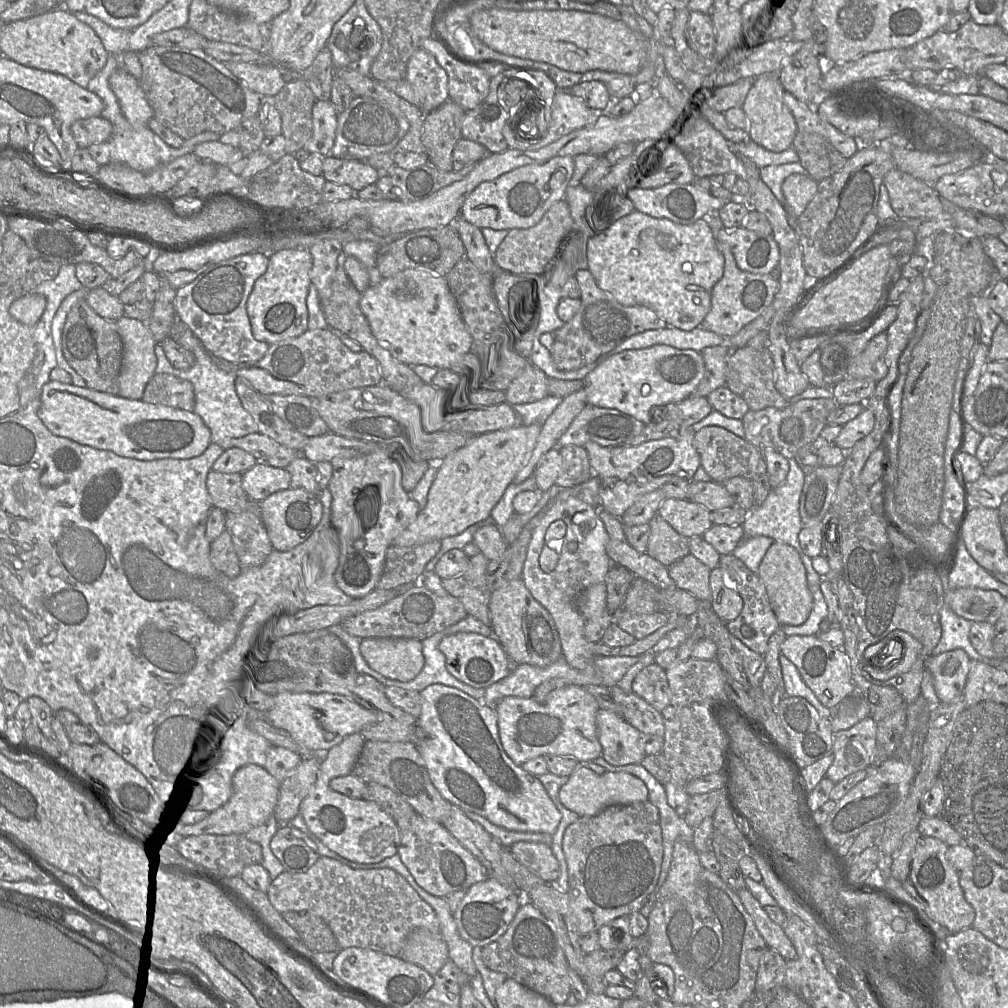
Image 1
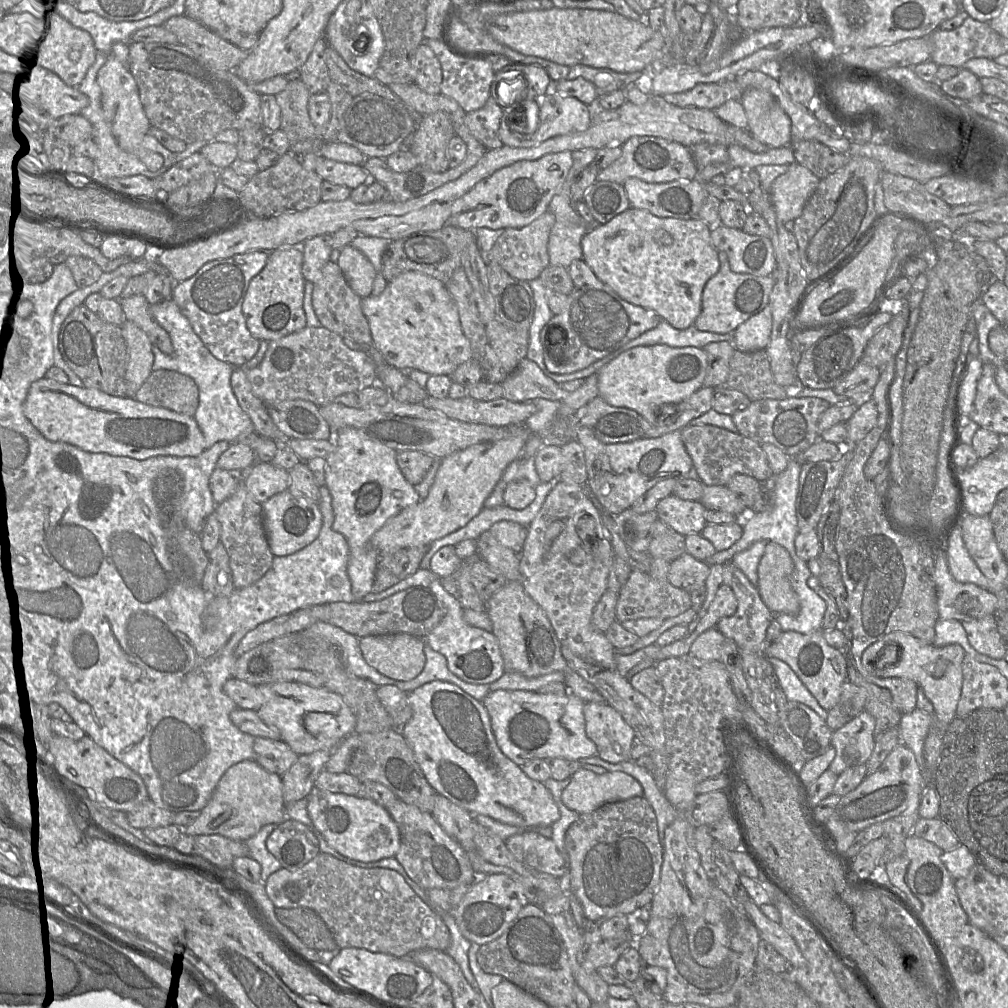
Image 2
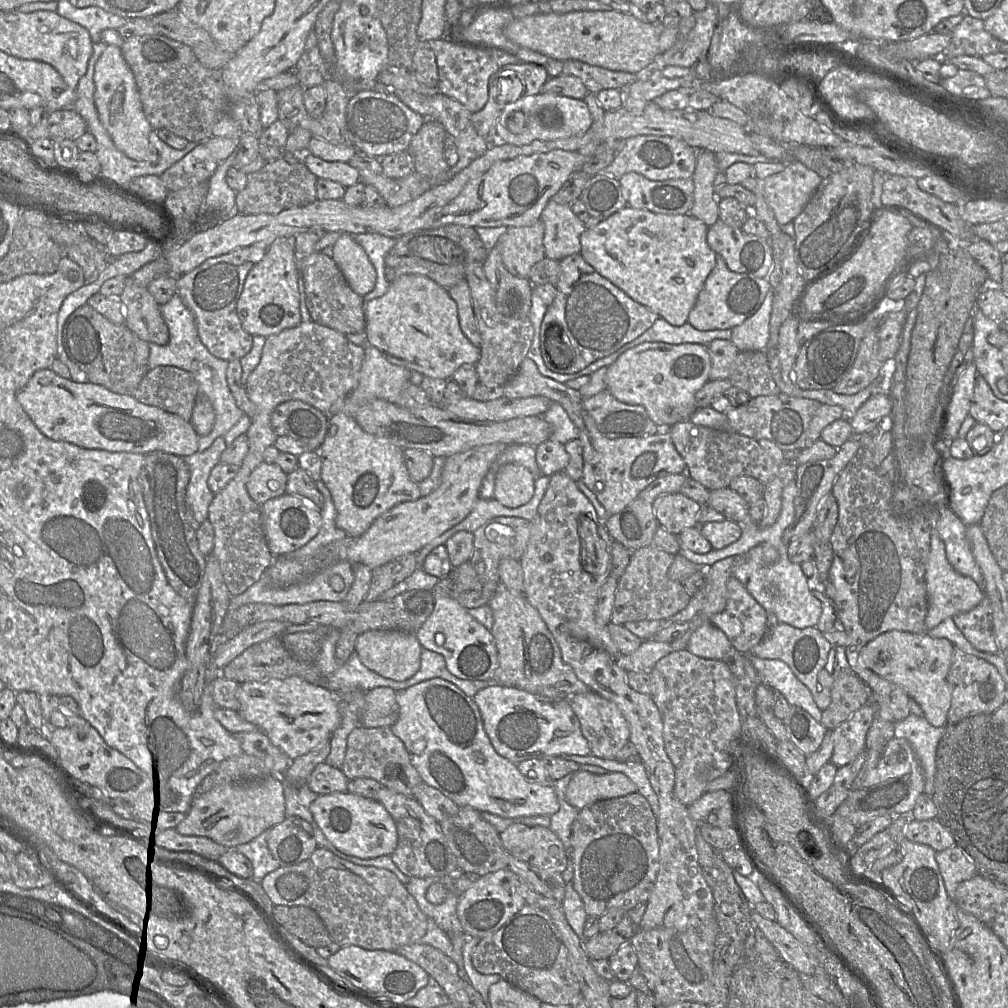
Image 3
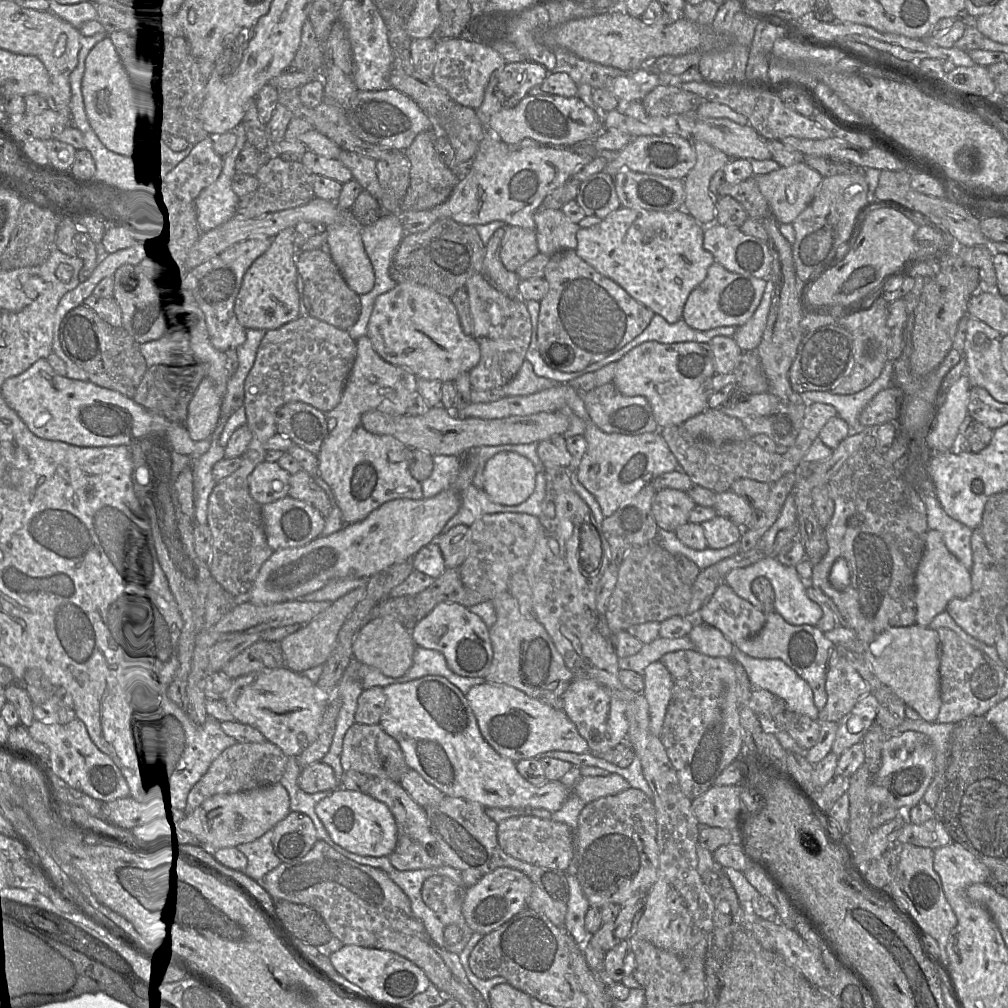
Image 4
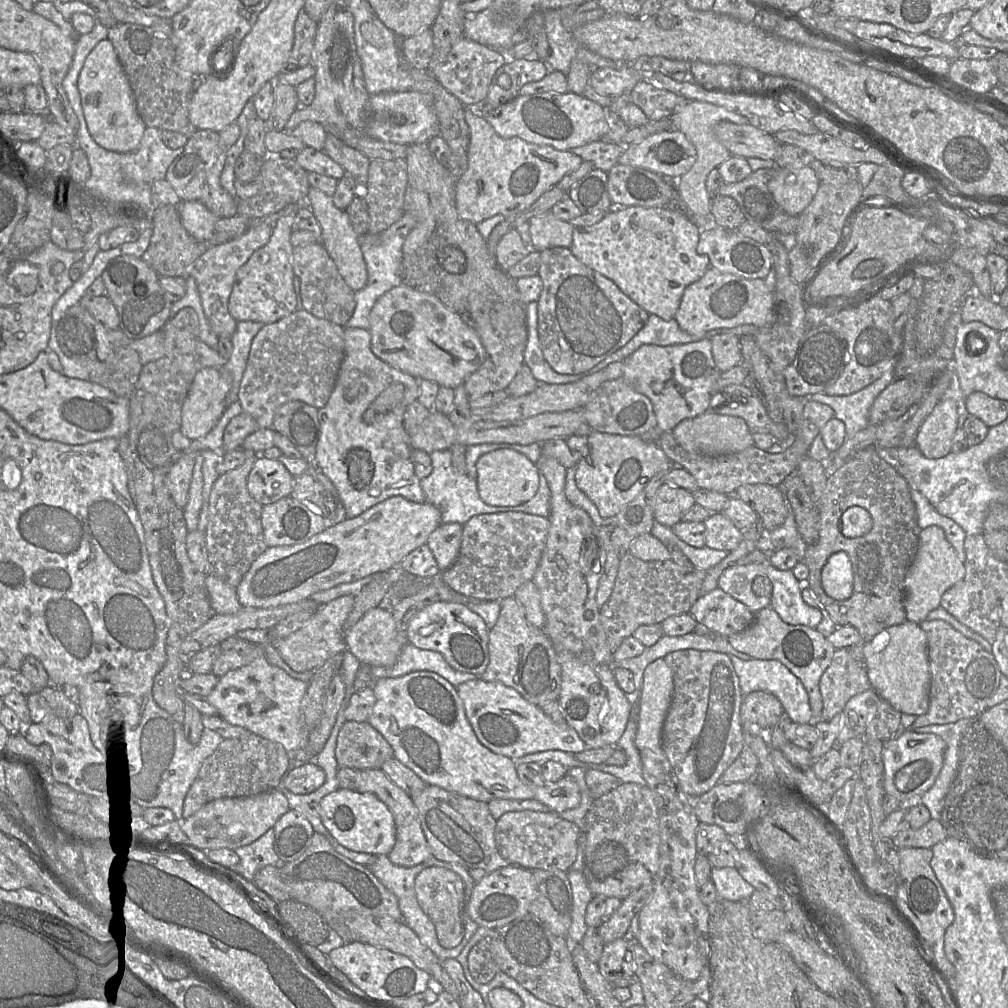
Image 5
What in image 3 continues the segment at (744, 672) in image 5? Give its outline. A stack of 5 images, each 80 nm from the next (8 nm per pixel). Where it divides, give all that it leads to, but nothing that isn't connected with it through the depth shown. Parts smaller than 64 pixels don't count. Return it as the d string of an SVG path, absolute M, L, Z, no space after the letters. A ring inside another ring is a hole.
M744 654L757 671L761 684L779 691L791 706L798 706L820 722L822 711L816 705L810 690L798 680L789 666L778 659L763 659Z

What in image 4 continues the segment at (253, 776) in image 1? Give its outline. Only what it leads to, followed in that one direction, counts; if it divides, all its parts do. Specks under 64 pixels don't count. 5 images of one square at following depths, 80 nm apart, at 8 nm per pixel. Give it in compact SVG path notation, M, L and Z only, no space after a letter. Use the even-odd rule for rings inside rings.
M275 783L250 791L216 794L207 798L189 816L184 816L179 827L182 832L195 838L197 843L210 850L233 848L250 843L283 820L290 810L290 798L287 790Z

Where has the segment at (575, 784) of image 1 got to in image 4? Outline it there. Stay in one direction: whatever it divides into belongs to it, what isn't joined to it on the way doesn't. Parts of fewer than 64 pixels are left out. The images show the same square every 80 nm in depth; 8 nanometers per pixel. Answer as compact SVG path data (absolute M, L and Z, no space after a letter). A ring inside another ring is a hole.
M616 773L606 776L581 776L574 787L574 793L585 803L602 797L618 794L631 785Z

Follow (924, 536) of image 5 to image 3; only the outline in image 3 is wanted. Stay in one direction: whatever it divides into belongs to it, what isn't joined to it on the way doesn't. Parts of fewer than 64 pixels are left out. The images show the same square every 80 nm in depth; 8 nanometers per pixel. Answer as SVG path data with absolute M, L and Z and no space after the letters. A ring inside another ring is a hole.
M932 533L930 537L930 552L926 563L925 581L928 597L928 610L925 618L927 630L933 629L947 618L969 612L978 606L986 596L980 585L954 570L946 558L943 541L935 533Z

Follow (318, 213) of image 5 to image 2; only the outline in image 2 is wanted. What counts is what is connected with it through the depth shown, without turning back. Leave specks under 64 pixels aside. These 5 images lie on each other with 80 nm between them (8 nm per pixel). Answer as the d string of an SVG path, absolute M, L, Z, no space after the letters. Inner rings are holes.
M350 244L342 248L338 261L347 283L361 298L371 295L376 271L368 258Z

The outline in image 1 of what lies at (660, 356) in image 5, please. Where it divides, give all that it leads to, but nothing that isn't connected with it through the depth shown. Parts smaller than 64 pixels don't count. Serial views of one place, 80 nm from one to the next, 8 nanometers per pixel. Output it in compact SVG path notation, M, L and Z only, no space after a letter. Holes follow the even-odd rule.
M654 345L630 349L610 355L582 380L589 405L616 409L644 424L653 421L652 410L664 409L692 395L704 376L705 364L701 352L677 349L669 345Z

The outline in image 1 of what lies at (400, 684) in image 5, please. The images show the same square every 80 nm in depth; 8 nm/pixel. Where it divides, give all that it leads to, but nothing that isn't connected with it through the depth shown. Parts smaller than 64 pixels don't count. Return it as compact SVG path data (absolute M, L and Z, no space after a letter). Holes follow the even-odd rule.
M439 683L426 687L420 695L422 709L417 718L415 745L442 797L502 828L553 835L562 814L538 777L516 765L504 751L495 707Z

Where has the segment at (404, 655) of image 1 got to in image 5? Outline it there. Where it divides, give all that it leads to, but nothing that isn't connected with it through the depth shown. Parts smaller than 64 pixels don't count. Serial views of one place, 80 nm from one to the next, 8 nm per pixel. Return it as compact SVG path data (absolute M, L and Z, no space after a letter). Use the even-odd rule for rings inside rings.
M379 607L369 610L349 630L344 631L347 649L357 657L362 664L378 667L393 666L400 655L403 646L398 642L396 623L390 609Z

